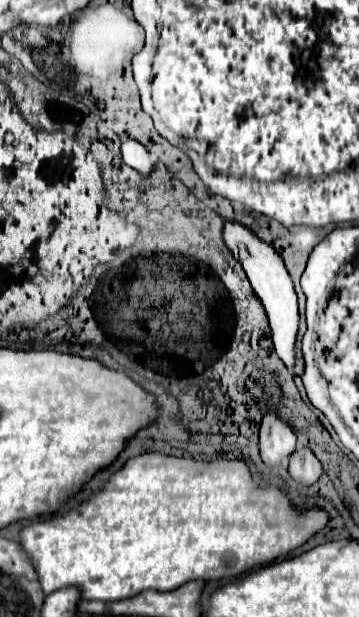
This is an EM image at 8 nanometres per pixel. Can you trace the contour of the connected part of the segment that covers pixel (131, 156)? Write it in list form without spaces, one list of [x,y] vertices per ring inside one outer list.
[[[130,138],[122,140],[122,158],[124,158],[124,162],[128,166],[132,166],[134,170],[138,170],[144,180],[150,180],[152,178],[154,160],[150,158],[148,150],[140,142],[134,142]]]

